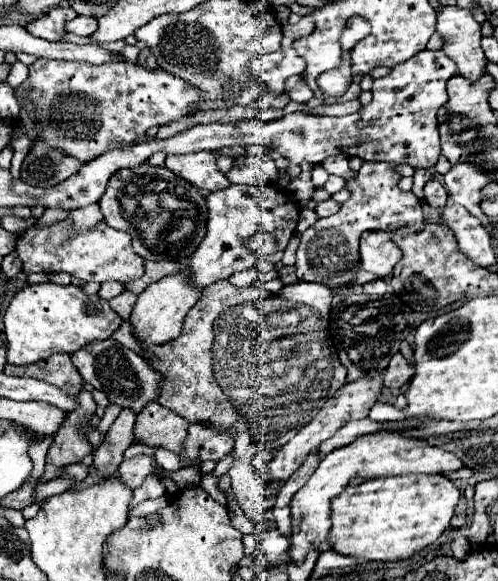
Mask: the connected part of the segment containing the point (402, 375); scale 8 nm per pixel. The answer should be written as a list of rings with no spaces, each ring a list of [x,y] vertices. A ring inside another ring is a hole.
[[[395,353],[389,367],[385,369],[385,387],[403,387],[411,381],[413,375],[415,367],[401,353]]]

